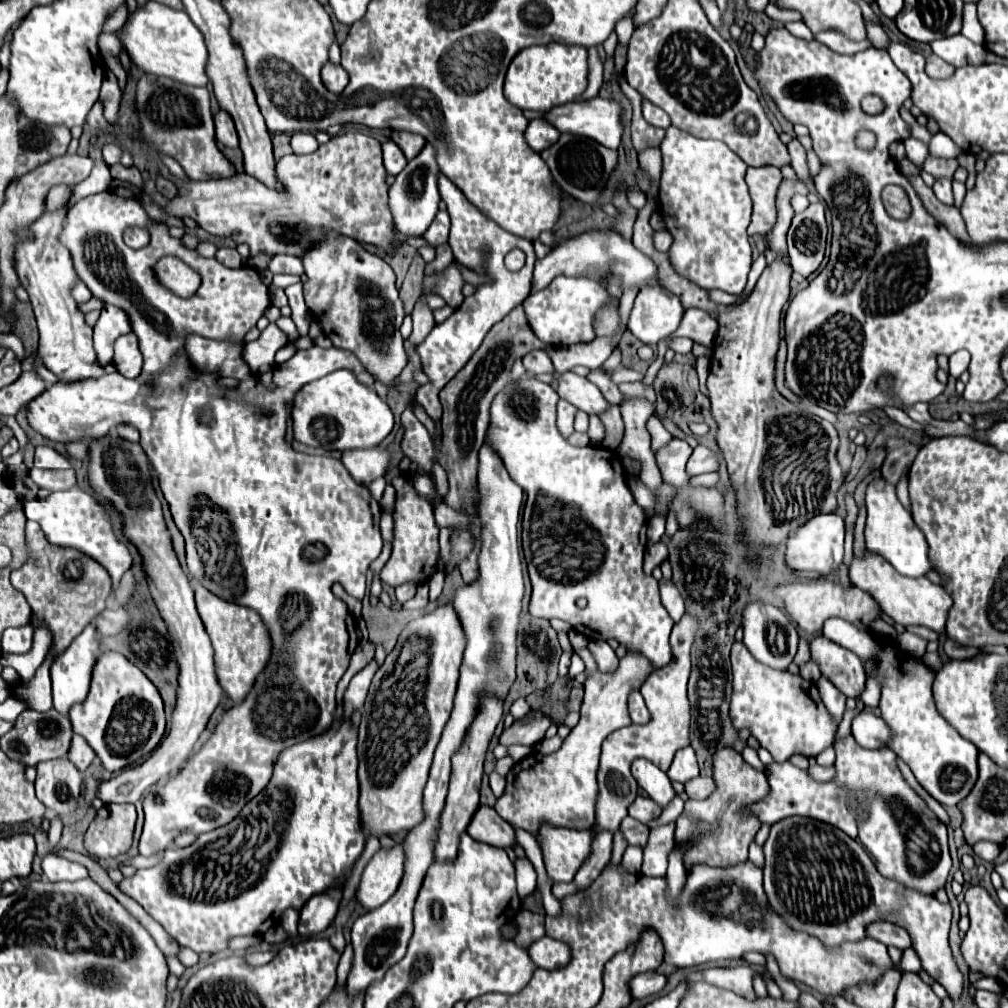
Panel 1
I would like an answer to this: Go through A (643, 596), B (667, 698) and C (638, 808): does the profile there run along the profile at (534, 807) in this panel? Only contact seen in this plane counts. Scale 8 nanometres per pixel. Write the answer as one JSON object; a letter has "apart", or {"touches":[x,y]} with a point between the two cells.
{"A":{"touches":[645,656]},"B":{"touches":[598,770]},"C":"apart"}

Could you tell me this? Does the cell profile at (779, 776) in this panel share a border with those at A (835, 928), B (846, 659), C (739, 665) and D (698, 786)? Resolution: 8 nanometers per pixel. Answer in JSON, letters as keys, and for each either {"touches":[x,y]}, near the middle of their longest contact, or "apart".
{"A":{"touches":[816,819]},"B":"apart","C":{"touches":[781,761]},"D":"apart"}

